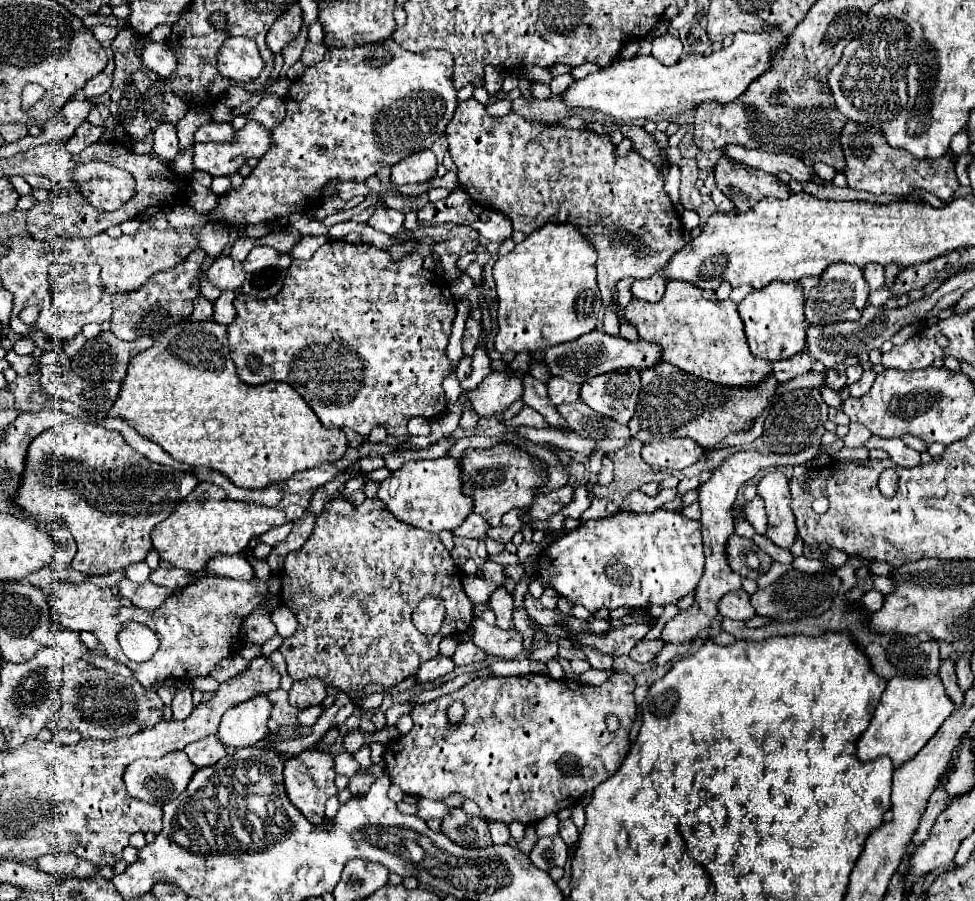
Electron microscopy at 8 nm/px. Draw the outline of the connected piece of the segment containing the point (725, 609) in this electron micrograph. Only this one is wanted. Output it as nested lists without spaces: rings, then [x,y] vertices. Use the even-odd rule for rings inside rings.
[[[735,590],[719,600],[719,614],[731,620],[751,620],[755,610],[751,606],[751,596],[745,590]]]

